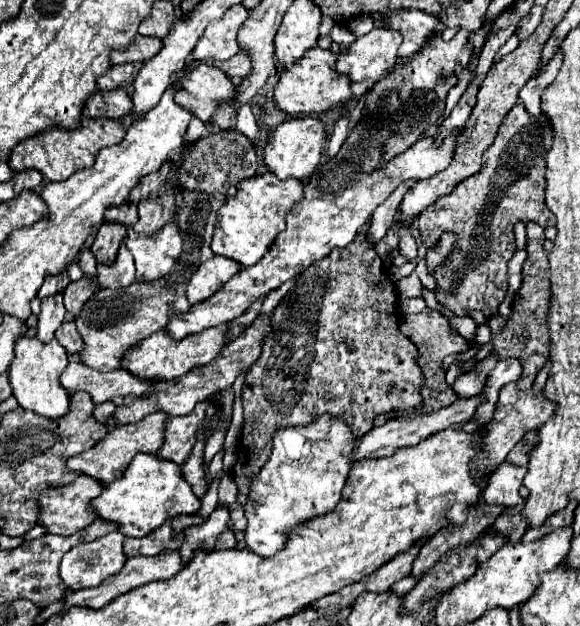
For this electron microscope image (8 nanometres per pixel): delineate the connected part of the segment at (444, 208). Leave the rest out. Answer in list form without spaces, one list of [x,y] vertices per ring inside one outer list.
[[[516,105],[504,117],[498,131],[500,143],[506,137],[498,161],[484,163],[480,173],[464,179],[448,197],[442,197],[418,217],[426,249],[436,247],[442,233],[456,235],[450,257],[434,271],[434,295],[444,309],[456,313],[458,317],[464,317],[468,309],[496,315],[508,287],[506,265],[516,251],[512,231],[514,223],[534,221],[544,227],[556,223],[550,209],[544,205],[544,157],[552,147],[552,127],[548,125],[548,119],[542,115],[534,119],[526,113],[524,105]]]

